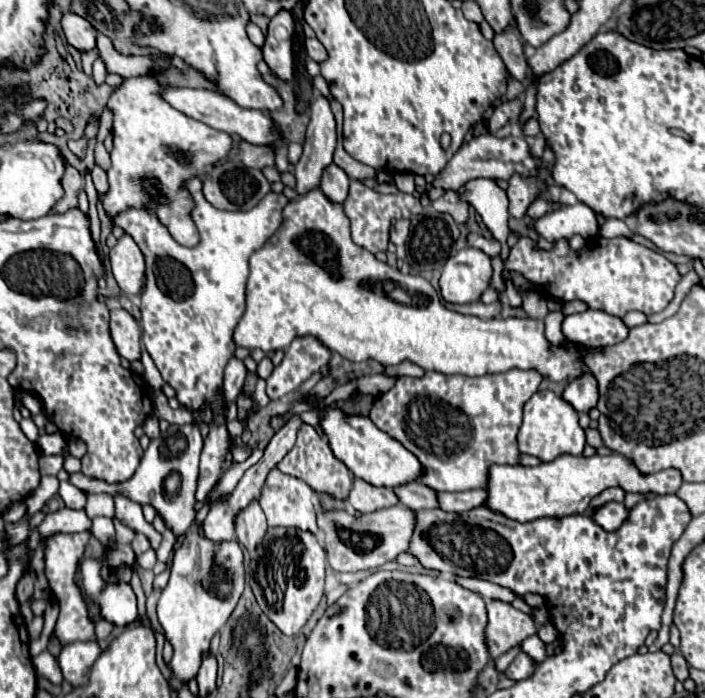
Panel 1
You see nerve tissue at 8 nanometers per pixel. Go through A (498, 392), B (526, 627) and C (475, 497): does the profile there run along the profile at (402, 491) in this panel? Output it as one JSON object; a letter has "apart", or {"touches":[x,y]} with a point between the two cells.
{"A":{"touches":[427,486]},"B":"apart","C":{"touches":[436,499]}}

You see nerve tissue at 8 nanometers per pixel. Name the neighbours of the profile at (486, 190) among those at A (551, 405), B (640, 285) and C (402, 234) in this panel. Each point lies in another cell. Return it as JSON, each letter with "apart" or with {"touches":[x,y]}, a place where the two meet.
{"A":"apart","B":{"touches":[506,256]},"C":"apart"}

